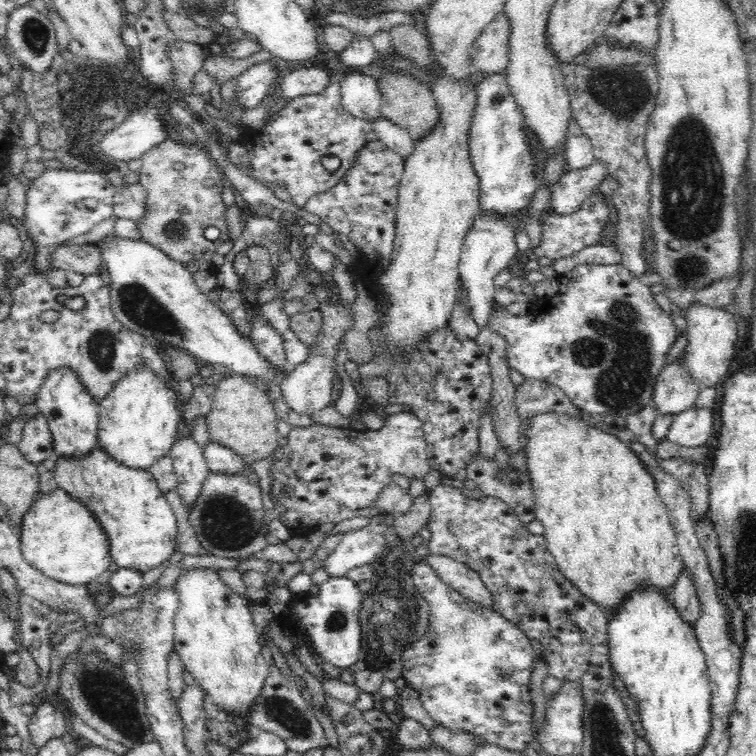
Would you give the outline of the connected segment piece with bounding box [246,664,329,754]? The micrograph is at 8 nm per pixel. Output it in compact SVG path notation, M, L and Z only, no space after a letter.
M276 664L268 667L268 676L264 682L264 688L260 690L260 696L256 698L252 710L248 712L250 726L255 730L268 731L278 735L288 746L288 750L304 754L312 748L326 748L329 746L326 739L326 732L322 729L320 722L314 716L311 709L308 709L306 700L302 693L287 676L278 671Z

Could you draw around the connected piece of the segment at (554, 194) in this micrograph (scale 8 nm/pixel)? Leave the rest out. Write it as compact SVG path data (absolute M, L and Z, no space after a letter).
M596 160L588 166L588 169L572 171L566 169L559 181L551 186L550 208L547 211L554 214L576 212L581 202L597 189L607 174L608 169Z

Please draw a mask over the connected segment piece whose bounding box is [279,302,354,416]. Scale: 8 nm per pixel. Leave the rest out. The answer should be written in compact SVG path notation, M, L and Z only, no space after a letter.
M324 302L319 305L322 313L322 326L314 344L309 347L308 358L290 368L290 372L279 381L282 394L288 406L301 415L310 416L326 406L334 404L335 395L338 392L338 374L336 372L336 356L338 356L338 346L346 332L354 326L354 316L348 308L339 306L336 302Z

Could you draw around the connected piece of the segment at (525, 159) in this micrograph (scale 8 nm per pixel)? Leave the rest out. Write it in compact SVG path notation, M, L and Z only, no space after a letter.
M490 74L478 84L478 98L469 132L469 154L480 183L479 212L497 216L518 214L524 210L540 185L536 176L536 156L528 145L524 117L512 97L506 77Z

